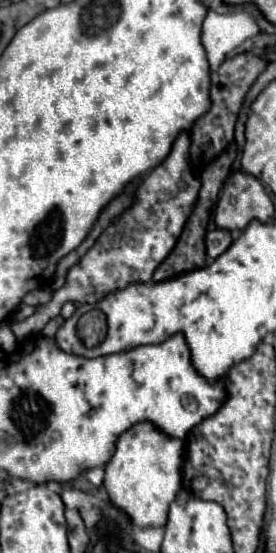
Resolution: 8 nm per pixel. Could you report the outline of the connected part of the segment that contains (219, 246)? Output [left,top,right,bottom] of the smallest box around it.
[206,230,232,258]

